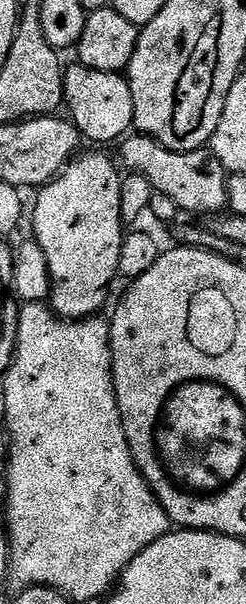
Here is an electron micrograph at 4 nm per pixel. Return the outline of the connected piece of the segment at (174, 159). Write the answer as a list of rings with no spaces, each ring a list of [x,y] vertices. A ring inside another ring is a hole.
[[[148,136],[133,137],[126,137],[119,146],[121,149],[119,162],[126,171],[143,175],[156,193],[171,196],[171,200],[175,200],[177,207],[186,215],[217,216],[228,207],[229,174],[222,162],[208,149],[179,152],[159,145],[154,138]]]

